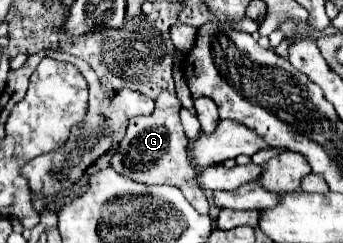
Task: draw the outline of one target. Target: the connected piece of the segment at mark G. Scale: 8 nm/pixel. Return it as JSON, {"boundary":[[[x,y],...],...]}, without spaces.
{"boundary":[[[162,92],[156,100],[156,110],[150,116],[138,116],[132,120],[126,138],[120,142],[116,152],[112,154],[110,168],[114,168],[120,176],[126,176],[134,182],[142,184],[172,184],[182,190],[182,194],[190,200],[190,204],[200,212],[206,214],[208,198],[206,194],[192,184],[192,178],[196,174],[194,164],[190,164],[186,156],[188,138],[184,136],[184,130],[180,126],[180,112],[182,104],[174,94]]]}

